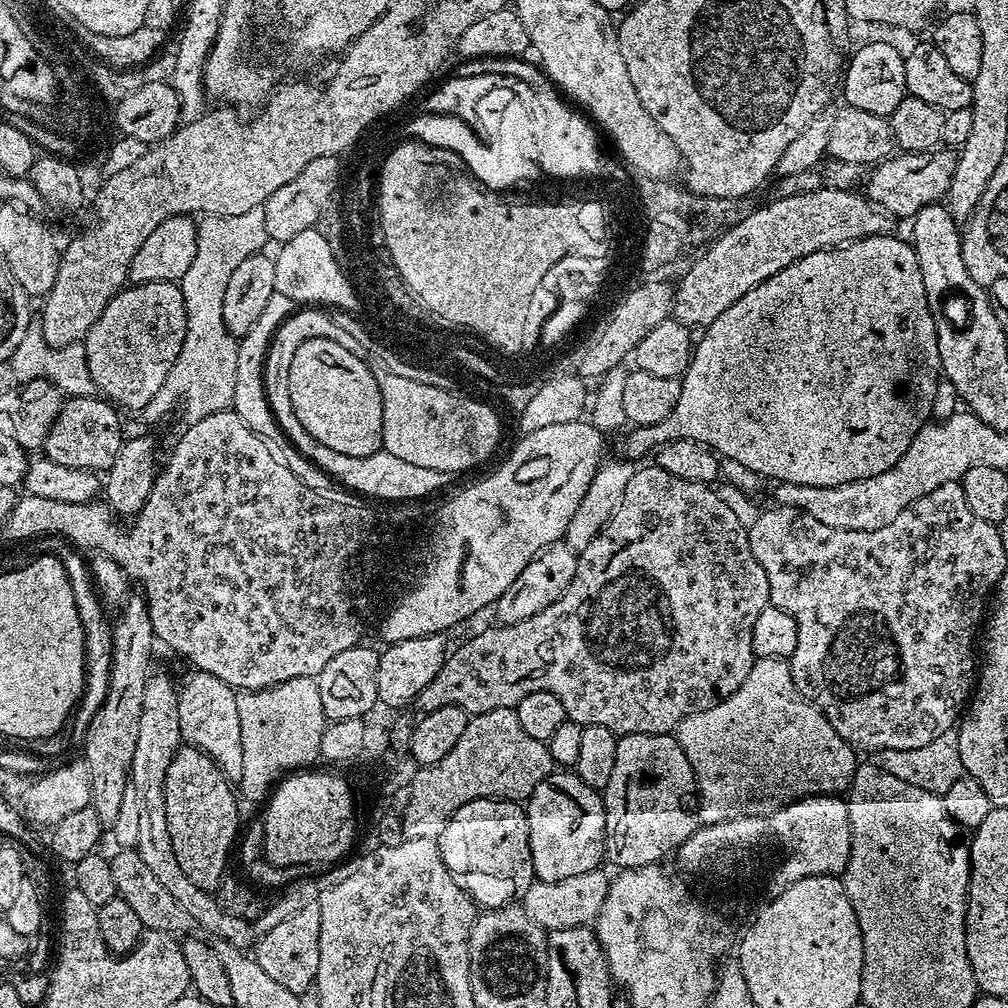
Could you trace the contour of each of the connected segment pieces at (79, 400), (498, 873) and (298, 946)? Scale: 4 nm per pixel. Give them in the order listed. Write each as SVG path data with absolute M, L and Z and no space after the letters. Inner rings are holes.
M96 394L65 399L48 437L42 442L43 455L64 466L107 470L114 458L118 458L118 450L122 450L126 439L119 414L117 405Z
M503 798L466 802L446 822L438 843L450 874L481 909L507 908L534 883L530 826L523 803Z
M319 903L305 906L298 914L286 918L286 922L274 926L274 930L263 933L259 937L254 950L255 959L275 982L288 987L295 993L300 988L311 989L316 982L318 962L320 961L320 935L322 934L322 914Z

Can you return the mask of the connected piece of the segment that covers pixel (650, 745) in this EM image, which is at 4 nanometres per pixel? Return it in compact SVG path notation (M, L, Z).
M630 732L621 735L616 741L614 771L602 790L602 799L606 814L606 856L620 870L661 863L665 859L663 856L671 852L673 855L682 842L701 827L694 766L690 764L680 741L672 734Z

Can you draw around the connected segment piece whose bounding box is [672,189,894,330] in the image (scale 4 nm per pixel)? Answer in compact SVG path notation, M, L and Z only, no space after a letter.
M820 189L761 203L750 218L738 222L738 226L726 230L726 234L707 245L699 253L701 256L685 270L680 285L677 283L672 293L674 319L690 330L703 330L718 314L734 306L746 290L766 282L766 278L806 254L825 252L827 248L838 248L867 236L891 233L893 216L867 195L858 193L856 190Z

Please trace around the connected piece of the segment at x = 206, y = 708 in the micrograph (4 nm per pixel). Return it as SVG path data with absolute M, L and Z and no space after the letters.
M193 671L193 676L179 689L178 720L180 735L189 745L200 747L224 771L229 781L239 781L242 774L242 722L238 716L237 689L212 672Z

